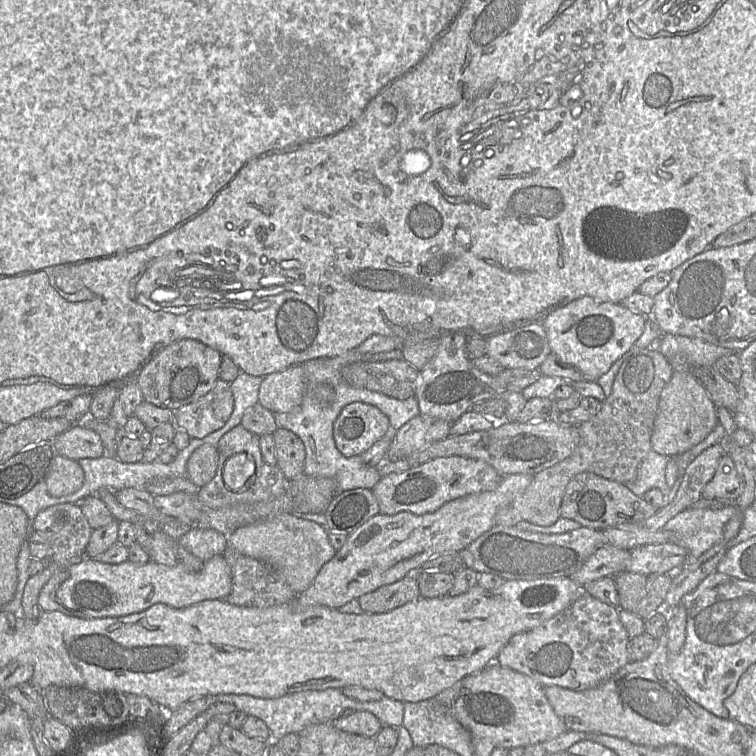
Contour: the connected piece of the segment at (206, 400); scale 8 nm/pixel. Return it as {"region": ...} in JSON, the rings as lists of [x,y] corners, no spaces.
{"region":[[[218,379],[214,387],[197,401],[174,412],[174,424],[191,439],[203,439],[221,429],[234,409],[231,383]]]}

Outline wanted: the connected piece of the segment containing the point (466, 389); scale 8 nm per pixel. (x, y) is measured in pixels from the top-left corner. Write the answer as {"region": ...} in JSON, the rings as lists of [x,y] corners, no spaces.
{"region":[[[450,332],[439,338],[435,356],[419,371],[415,397],[419,403],[420,416],[445,420],[453,424],[463,413],[481,401],[502,399],[506,403],[504,419],[516,422],[527,400],[522,392],[508,390],[495,376],[476,368],[466,352],[466,336],[462,332]]]}

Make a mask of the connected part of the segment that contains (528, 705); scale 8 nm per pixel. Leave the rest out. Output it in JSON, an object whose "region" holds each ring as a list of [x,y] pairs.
{"region":[[[496,663],[491,664],[476,674],[459,680],[451,687],[437,694],[435,698],[472,737],[489,741],[494,747],[511,750],[517,747],[542,744],[567,731],[564,722],[557,716],[549,704],[544,686],[525,674]]]}

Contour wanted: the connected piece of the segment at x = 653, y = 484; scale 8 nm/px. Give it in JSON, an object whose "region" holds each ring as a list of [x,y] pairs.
{"region":[[[651,450],[642,461],[636,479],[624,485],[641,498],[648,490],[658,488],[665,496],[666,505],[667,496],[671,489],[665,478],[668,461],[669,457]]]}

